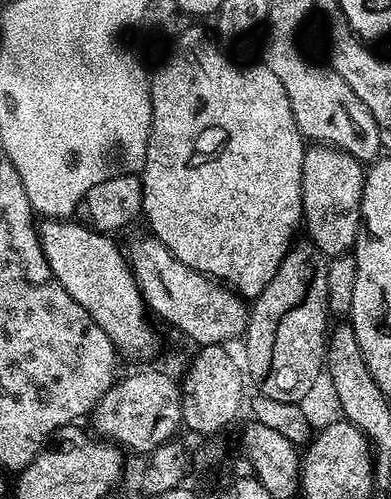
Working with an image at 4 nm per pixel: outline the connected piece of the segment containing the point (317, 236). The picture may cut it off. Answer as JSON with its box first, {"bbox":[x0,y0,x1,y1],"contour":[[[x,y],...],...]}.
{"bbox":[303,143,365,256],"contour":[[[312,143],[303,153],[303,219],[305,232],[311,235],[310,243],[324,256],[346,256],[355,247],[361,231],[359,211],[363,193],[365,168],[360,161],[340,148],[329,144]]]}

